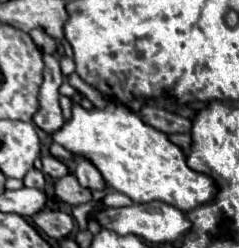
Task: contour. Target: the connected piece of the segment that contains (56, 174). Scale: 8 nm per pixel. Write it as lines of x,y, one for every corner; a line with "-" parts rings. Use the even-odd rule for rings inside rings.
43,156
41,158
41,170
43,170
43,174
47,174
47,176
51,176
51,178
61,178
61,176
65,176
69,170
67,170
67,166
63,164
63,162
59,162
57,158
53,158
53,156

